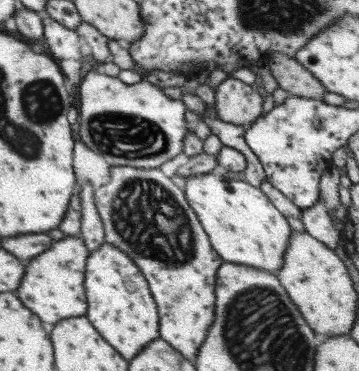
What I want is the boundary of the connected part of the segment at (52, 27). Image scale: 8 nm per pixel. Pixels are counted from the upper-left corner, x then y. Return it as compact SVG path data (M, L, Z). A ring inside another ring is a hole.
M41 16L42 37L54 60L84 60L79 50L79 40L75 31L68 30L48 16Z

